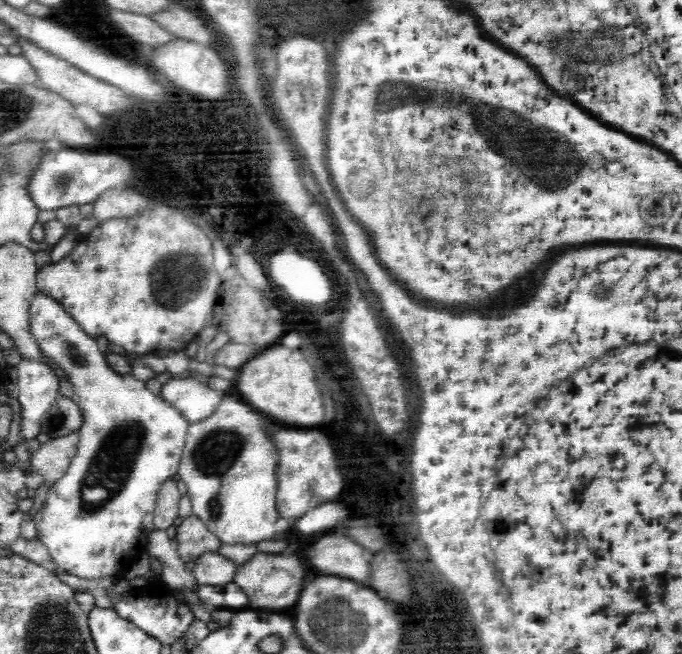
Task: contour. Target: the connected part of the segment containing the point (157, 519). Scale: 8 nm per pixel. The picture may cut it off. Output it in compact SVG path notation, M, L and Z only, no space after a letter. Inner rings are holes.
M175 478L169 479L158 490L156 508L153 516L155 529L166 530L178 518L178 503L182 497Z

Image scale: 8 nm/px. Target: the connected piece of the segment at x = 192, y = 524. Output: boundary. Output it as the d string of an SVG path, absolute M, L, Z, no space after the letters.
M193 513L177 526L175 535L176 551L185 564L196 561L204 552L217 552L222 546L207 525Z

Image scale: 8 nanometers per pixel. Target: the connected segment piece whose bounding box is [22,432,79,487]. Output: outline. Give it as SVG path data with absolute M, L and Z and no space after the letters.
M79 432L61 436L41 444L37 453L32 454L30 460L22 465L24 470L34 470L44 485L53 486L62 478L68 464L75 458L79 444Z

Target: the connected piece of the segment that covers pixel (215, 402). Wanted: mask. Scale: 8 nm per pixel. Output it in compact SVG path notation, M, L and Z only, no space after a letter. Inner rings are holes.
M192 377L170 378L162 385L160 395L182 414L189 425L209 418L222 402L214 389Z

